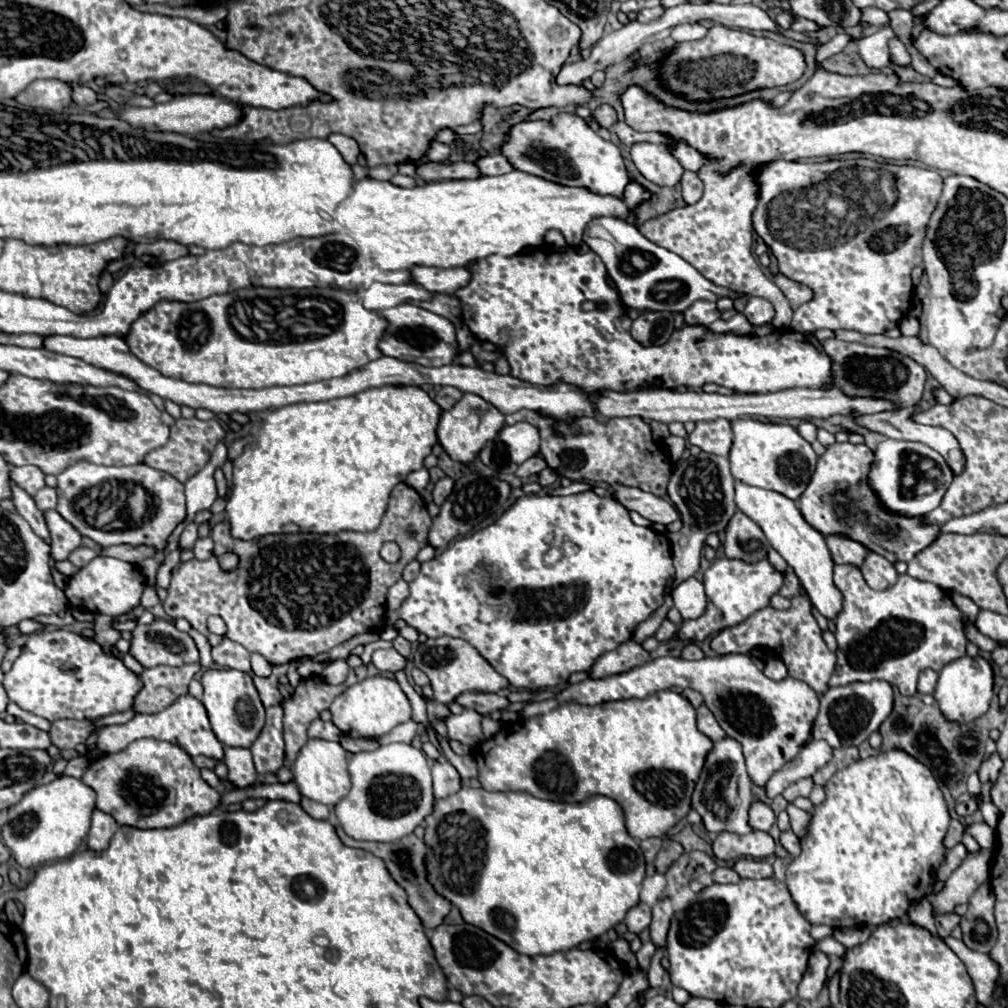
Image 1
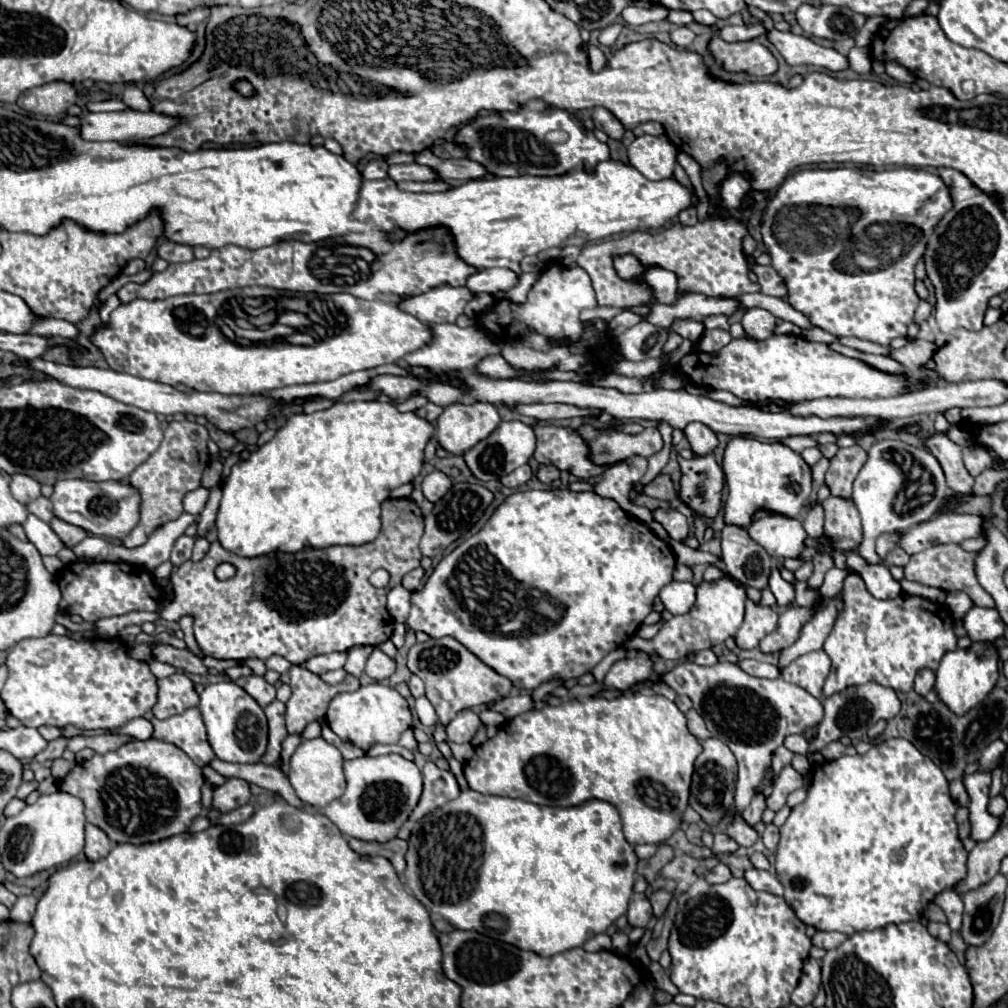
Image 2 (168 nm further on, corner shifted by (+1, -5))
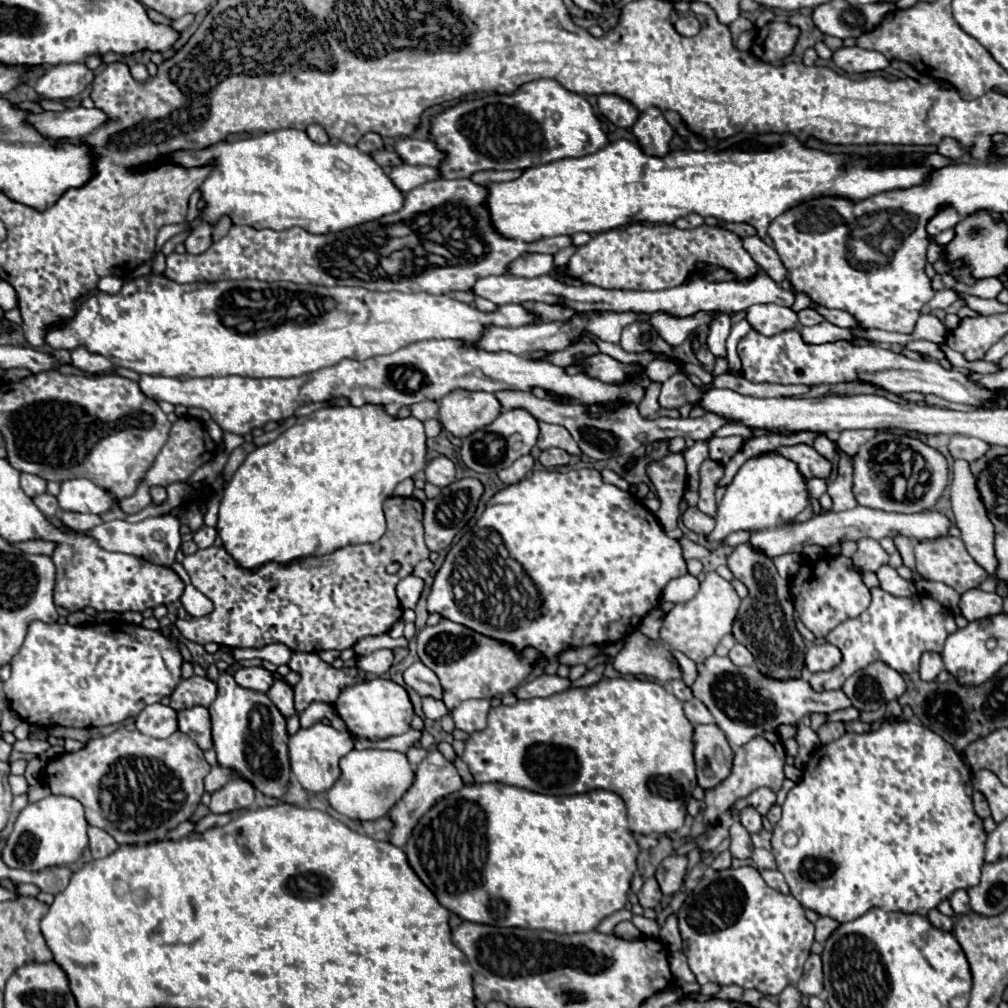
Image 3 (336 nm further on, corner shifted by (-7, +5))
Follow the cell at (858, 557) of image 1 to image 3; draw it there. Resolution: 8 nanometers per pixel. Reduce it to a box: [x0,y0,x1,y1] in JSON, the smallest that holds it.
[828,455,858,511]

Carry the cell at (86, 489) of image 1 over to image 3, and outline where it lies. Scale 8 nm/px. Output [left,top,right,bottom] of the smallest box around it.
[58,477,118,515]

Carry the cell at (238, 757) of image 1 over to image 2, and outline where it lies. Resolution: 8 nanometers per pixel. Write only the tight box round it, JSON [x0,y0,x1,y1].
[212,779,250,813]

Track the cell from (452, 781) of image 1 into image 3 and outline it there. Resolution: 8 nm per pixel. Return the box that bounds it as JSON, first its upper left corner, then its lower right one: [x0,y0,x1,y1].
[390,749,464,847]

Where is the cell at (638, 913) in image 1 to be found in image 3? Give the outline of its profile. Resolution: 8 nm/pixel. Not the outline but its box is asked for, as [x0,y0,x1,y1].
[638,877,662,909]

